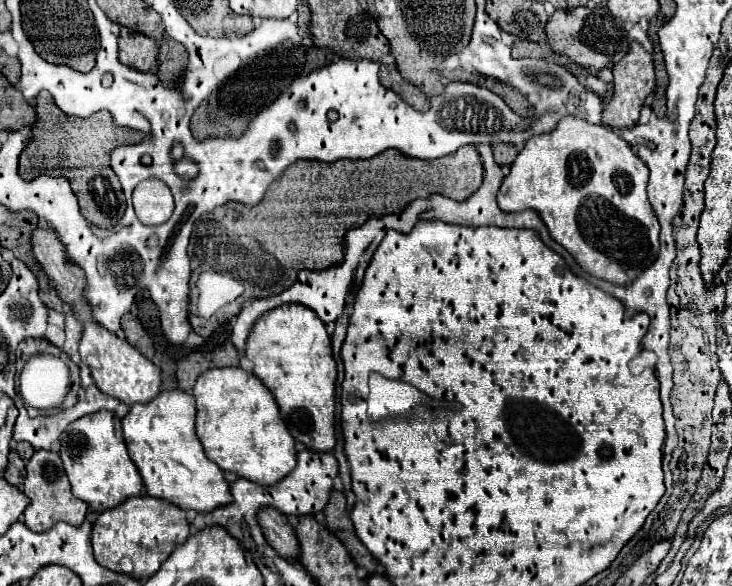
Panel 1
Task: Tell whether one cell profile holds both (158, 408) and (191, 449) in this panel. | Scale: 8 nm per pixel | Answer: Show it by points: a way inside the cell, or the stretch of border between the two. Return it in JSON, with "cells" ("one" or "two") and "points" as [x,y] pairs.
{"cells":"one","points":[[170,429]]}

